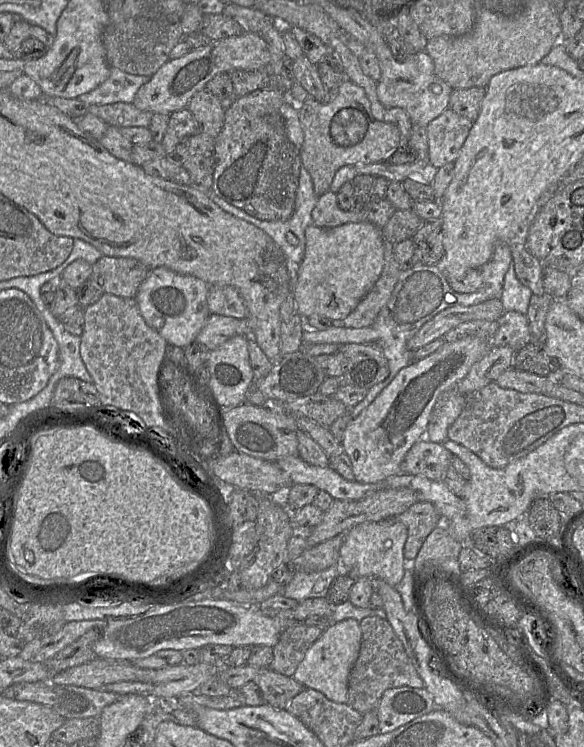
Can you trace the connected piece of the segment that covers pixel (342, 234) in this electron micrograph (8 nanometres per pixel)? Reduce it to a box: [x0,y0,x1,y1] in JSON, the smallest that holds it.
[294,221,384,320]

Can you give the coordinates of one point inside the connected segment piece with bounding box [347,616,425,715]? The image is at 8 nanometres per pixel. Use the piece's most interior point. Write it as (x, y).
(382, 663)

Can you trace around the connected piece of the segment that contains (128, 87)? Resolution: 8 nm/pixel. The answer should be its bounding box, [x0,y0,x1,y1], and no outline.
[78,67,151,105]

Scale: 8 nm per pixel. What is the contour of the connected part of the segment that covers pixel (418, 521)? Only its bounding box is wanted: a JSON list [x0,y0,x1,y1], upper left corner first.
[391,501,443,564]

